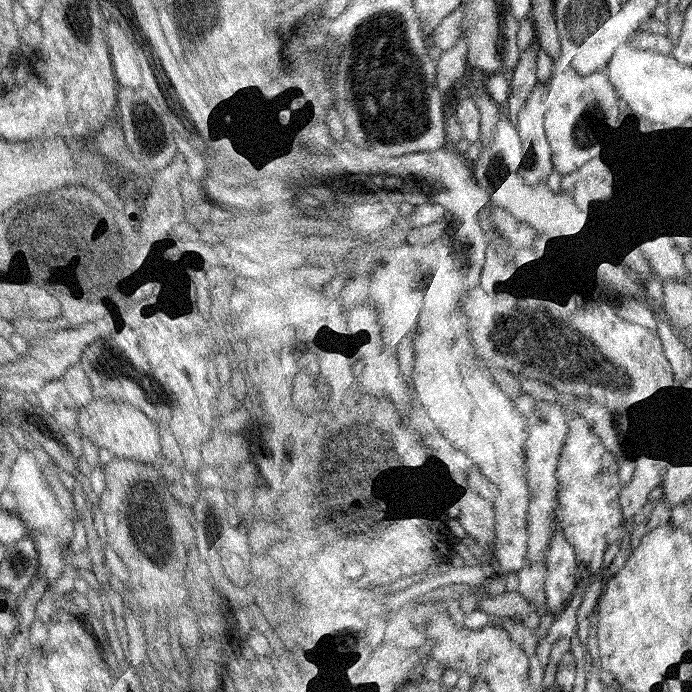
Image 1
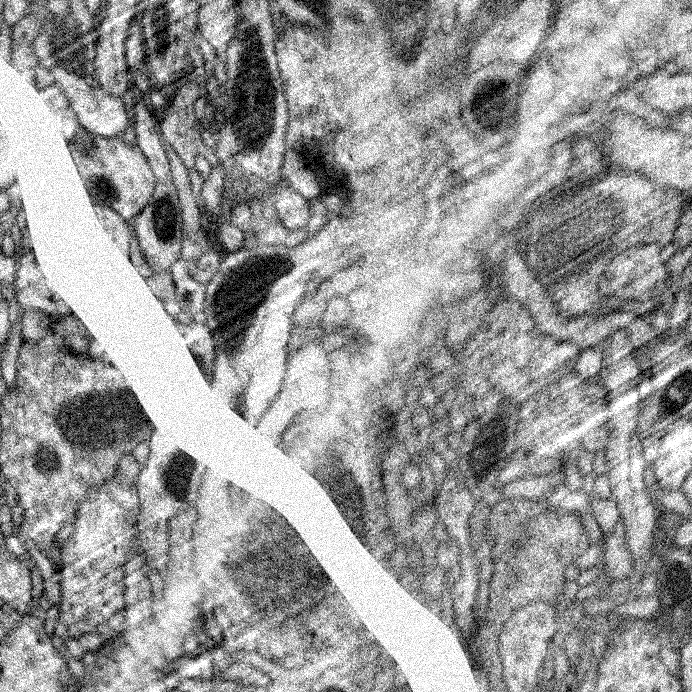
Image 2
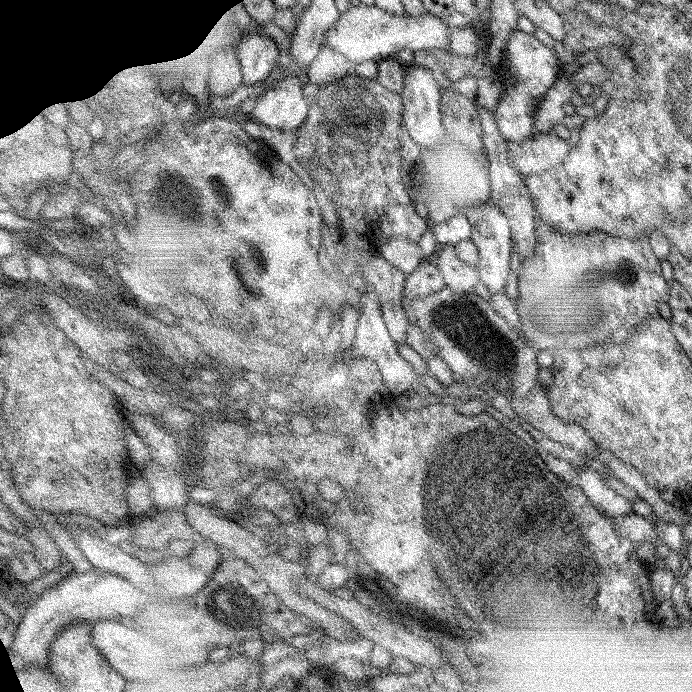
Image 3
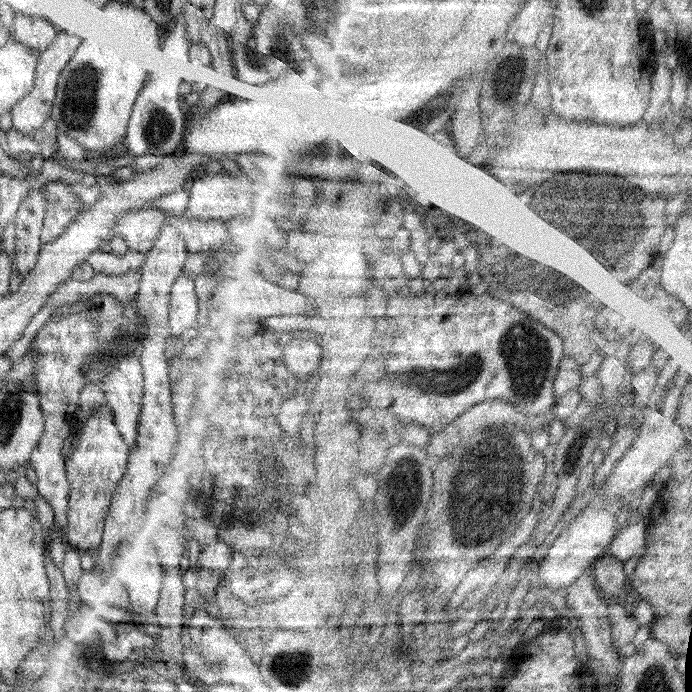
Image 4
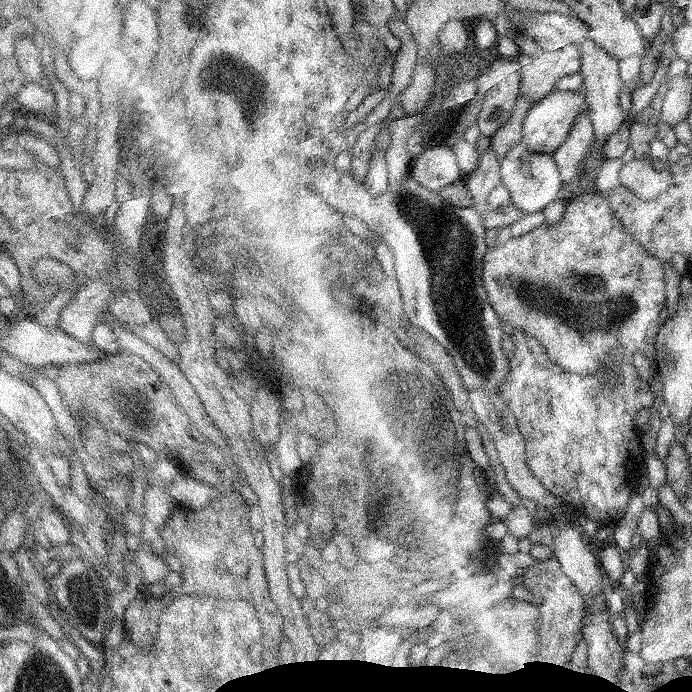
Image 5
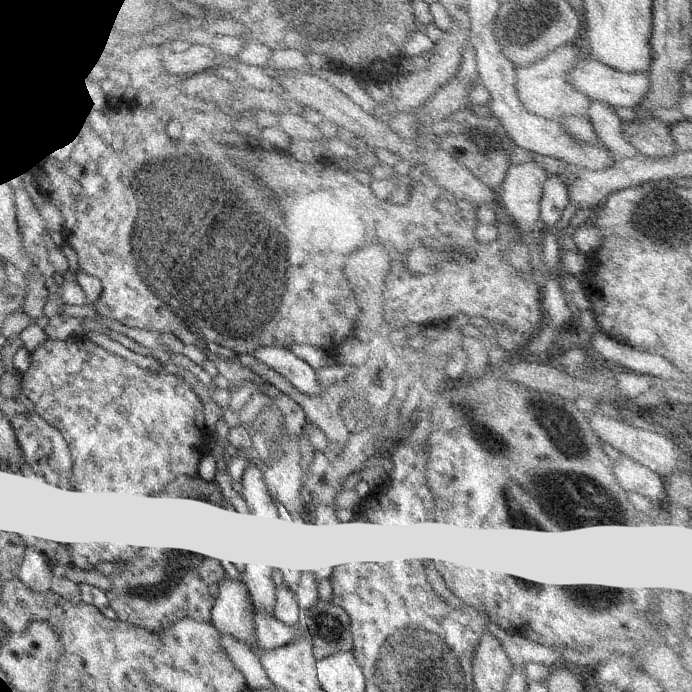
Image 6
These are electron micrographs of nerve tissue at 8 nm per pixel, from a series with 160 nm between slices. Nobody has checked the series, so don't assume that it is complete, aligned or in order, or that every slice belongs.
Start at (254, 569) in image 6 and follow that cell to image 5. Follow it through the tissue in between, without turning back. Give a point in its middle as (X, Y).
(530, 173)

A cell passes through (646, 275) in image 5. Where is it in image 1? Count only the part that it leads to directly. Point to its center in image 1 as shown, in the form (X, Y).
(578, 342)

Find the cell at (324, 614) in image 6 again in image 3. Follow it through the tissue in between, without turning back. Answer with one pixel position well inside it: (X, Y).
(422, 168)

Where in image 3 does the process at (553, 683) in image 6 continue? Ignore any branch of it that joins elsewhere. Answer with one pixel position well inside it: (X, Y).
(226, 78)

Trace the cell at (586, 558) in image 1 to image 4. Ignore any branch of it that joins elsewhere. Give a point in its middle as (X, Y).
(98, 461)

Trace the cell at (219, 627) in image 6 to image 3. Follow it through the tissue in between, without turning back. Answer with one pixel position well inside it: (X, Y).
(509, 187)

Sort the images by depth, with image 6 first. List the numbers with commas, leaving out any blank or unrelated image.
6, 3, 5, 2, 1, 4

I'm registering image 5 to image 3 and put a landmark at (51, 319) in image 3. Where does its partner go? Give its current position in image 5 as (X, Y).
(73, 147)

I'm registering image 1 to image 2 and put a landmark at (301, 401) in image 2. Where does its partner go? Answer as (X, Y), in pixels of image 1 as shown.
(384, 381)

